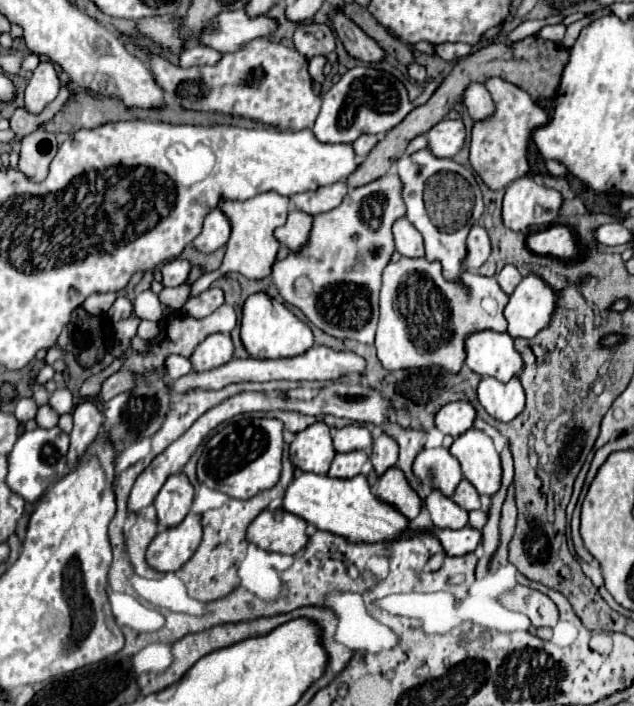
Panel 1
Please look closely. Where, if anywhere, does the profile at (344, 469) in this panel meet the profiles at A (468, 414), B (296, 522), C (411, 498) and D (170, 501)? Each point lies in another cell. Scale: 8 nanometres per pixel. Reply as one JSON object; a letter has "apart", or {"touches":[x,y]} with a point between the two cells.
{"A":"apart","B":"apart","C":"apart","D":"apart"}

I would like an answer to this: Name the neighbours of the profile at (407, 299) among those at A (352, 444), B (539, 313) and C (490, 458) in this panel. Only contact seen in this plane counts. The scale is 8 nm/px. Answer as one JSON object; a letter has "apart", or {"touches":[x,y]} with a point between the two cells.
{"A":"apart","B":{"touches":[508,302]},"C":"apart"}

